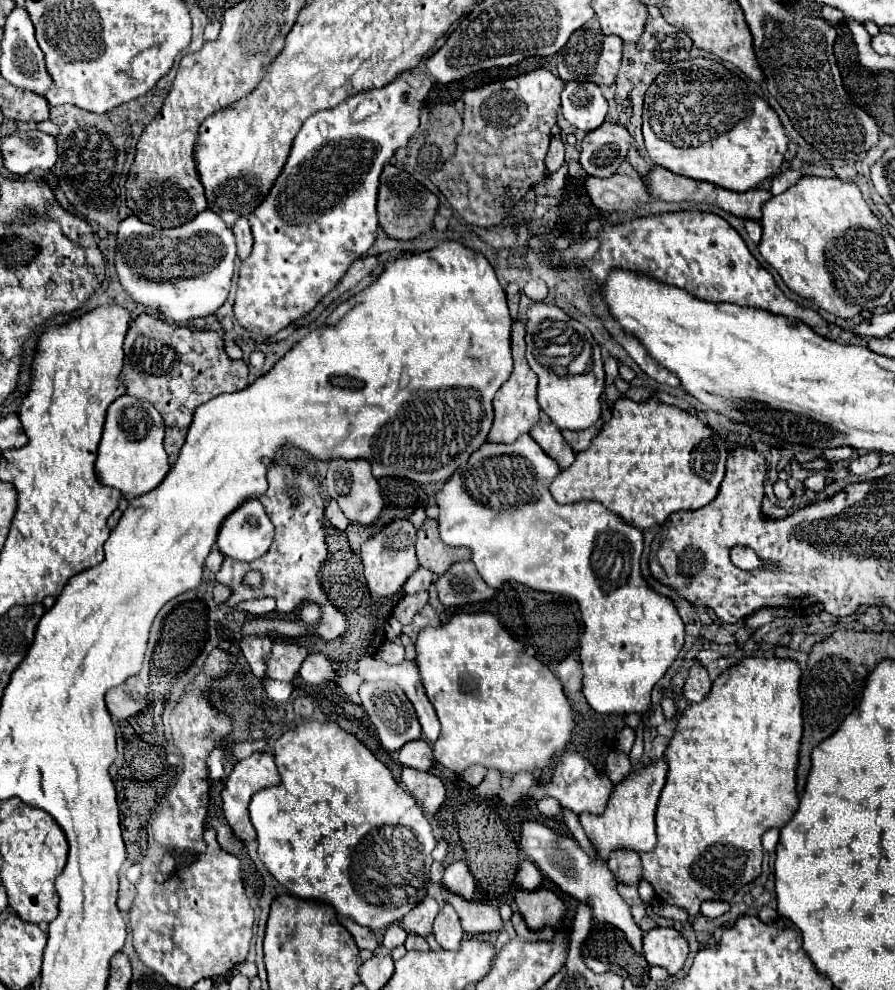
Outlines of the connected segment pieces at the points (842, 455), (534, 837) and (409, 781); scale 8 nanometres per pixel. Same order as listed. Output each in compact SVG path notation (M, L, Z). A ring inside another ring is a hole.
M832 448L832 450L824 450L824 458L830 460L830 462L838 462L838 460L846 460L854 454L852 448Z
M524 822L520 832L520 846L524 854L566 894L576 898L578 902L584 902L592 908L592 920L594 922L606 922L616 928L620 928L630 942L630 946L642 954L642 930L634 922L630 914L630 906L618 892L618 882L608 868L608 862L600 858L600 854L594 850L594 854L588 854L582 850L576 838L568 834L554 832L552 828L540 824L540 822Z
M402 768L402 782L430 814L436 814L436 810L444 802L444 784L438 776L412 768Z

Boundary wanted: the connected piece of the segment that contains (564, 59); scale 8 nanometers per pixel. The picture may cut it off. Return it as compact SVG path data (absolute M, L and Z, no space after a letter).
M596 18L586 22L580 30L576 30L566 46L560 50L556 56L558 60L558 76L566 82L570 80L584 80L584 82L594 82L598 86L602 84L612 84L618 68L620 68L620 58L622 58L622 40L616 36L606 36L600 30L600 24Z

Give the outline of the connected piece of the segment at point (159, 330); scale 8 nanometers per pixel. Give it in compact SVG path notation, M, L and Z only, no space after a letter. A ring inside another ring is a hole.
M146 312L130 322L124 352L126 358L120 382L126 384L130 396L152 402L162 414L166 424L164 448L170 456L170 464L178 458L196 406L218 394L238 392L248 386L248 366L244 360L232 360L226 354L224 340L220 340L216 332L194 332L184 326L172 326Z

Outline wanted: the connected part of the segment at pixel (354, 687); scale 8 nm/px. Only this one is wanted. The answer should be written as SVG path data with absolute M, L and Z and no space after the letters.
M348 672L346 676L342 676L342 678L338 680L338 684L344 688L344 692L346 692L346 694L358 692L358 688L360 688L360 682L362 682L362 678L360 678L356 672Z

